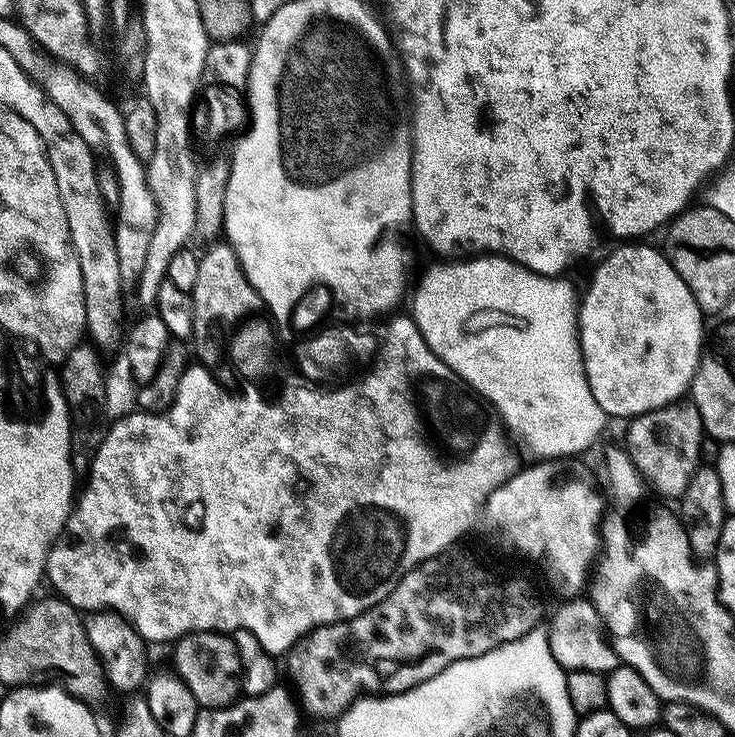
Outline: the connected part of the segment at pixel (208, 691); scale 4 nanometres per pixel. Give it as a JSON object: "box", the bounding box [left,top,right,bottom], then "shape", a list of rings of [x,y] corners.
{"box":[175,632,241,709],"shape":[[[187,632],[175,641],[175,675],[196,699],[201,709],[224,708],[241,695],[240,655],[231,635],[222,632]]]}

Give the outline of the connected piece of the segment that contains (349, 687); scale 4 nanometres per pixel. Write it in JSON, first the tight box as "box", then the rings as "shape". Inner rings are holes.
{"box":[286,620,361,718],"shape":[[[340,620],[337,624],[325,624],[323,627],[328,632],[336,630],[334,636],[320,636],[322,626],[313,628],[287,653],[286,661],[293,676],[300,680],[298,694],[307,715],[309,712],[312,716],[336,718],[361,695],[356,688],[356,632],[348,632],[352,628],[352,620]]]}

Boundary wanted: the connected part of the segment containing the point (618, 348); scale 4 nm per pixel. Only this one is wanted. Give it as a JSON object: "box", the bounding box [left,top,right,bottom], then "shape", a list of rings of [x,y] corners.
{"box":[578,242,706,418],"shape":[[[624,242],[621,248],[616,248],[596,269],[592,272],[592,281],[588,289],[582,292],[582,299],[578,304],[578,335],[580,337],[580,353],[584,359],[584,373],[590,382],[590,390],[594,394],[594,402],[602,406],[605,417],[624,416],[631,418],[641,416],[643,412],[649,412],[655,408],[661,408],[667,404],[675,404],[681,399],[680,396],[689,391],[692,379],[696,373],[696,367],[700,361],[700,350],[704,347],[704,330],[706,316],[700,312],[699,306],[694,300],[694,295],[687,289],[686,284],[678,276],[675,266],[667,259],[659,247],[651,248],[648,242]]]}

